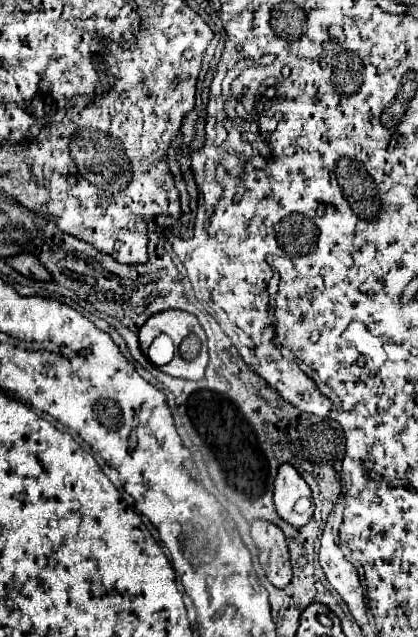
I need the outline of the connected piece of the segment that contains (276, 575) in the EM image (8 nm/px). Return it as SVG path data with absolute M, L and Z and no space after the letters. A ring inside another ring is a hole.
M253 520L251 536L259 548L259 562L267 580L275 588L285 588L291 582L291 562L283 532L269 520Z

